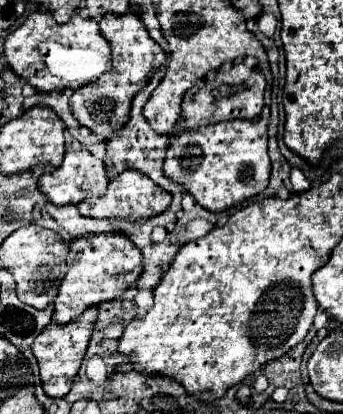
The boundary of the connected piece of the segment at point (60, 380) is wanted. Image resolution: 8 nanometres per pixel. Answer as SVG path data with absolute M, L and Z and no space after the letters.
M89 307L83 311L83 315L75 317L73 321L59 325L59 323L49 323L33 341L33 355L37 357L39 363L39 373L41 373L41 385L49 397L65 397L71 389L71 381L77 375L81 361L85 357L91 333L95 329L97 321L97 307Z

